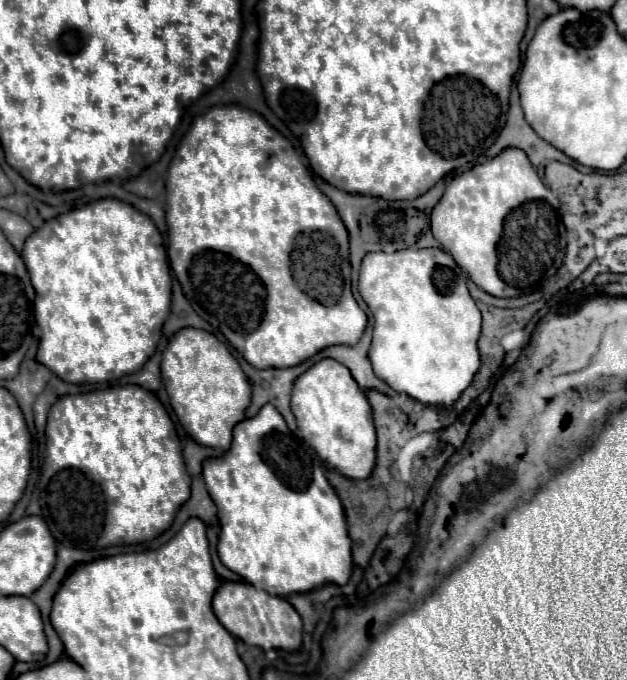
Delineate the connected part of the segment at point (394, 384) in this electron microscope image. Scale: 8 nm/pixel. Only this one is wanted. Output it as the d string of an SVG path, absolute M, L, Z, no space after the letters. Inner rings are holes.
M406 248L392 254L370 252L362 260L358 290L374 316L374 338L370 346L374 374L386 380L396 392L408 394L422 404L452 408L482 364L478 352L482 314L466 288L464 276L458 276L454 258L440 248Z

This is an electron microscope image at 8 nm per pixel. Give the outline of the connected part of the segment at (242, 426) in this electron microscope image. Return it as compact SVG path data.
M272 404L262 406L254 418L242 420L234 426L234 440L226 458L204 462L204 482L218 506L222 526L218 556L226 568L242 576L246 582L280 596L308 592L328 582L338 586L348 582L352 574L352 540L346 530L340 498L328 484L318 454L288 430L284 418Z

